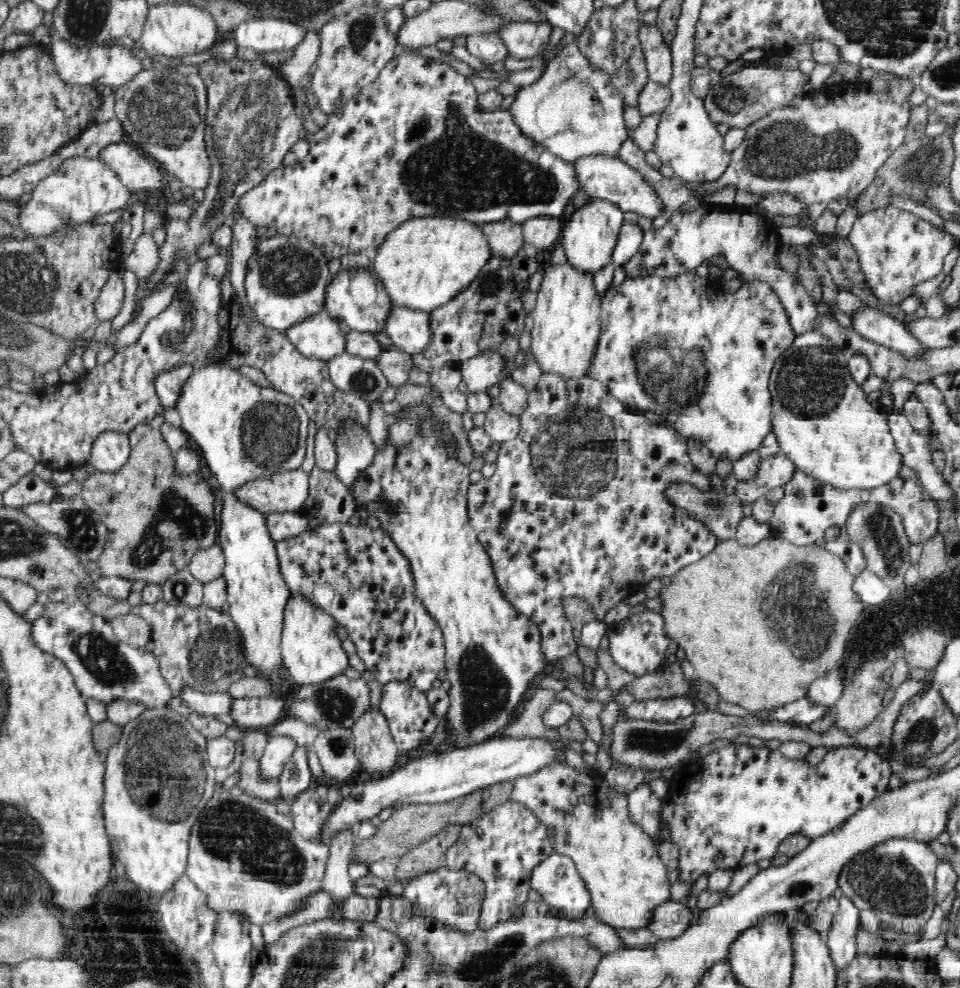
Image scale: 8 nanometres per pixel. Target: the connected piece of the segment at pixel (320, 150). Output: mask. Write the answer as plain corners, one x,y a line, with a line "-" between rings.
398,51
370,86
366,86
358,96
352,96
344,106
331,112
324,127
320,127
320,130
314,132
314,136
307,138
310,149
301,162
293,166
282,164
273,168
261,183
252,187
240,198
238,210
256,227
274,228
278,235
293,235
300,239
308,239
316,247
322,249
322,253
329,260
337,258
346,260
349,255
364,252
366,248
378,248
385,242
392,230
416,217
454,217
474,224
500,221
523,224
534,217
554,216
558,218
562,216
566,212
566,206
572,202
572,198
582,192
582,183
578,179
578,171
574,164
560,160
531,138
526,138
512,120
508,110
482,111
477,101
478,95
471,79
458,73
448,64
438,63
434,58
418,53

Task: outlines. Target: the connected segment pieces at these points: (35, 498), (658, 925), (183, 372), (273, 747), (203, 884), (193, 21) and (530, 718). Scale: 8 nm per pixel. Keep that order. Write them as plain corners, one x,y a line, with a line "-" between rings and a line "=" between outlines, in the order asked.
33,470
3,492
6,507
50,504
59,496
56,486
48,484
42,476
36,476
=
668,901
656,908
654,912
654,922
649,928
654,935
658,935
661,940
678,938
691,928
694,910
686,904
677,901
=
190,365
176,366
156,378
156,384
154,384
156,385
156,393
166,408
176,408
182,388
188,382
188,378
192,376
193,369
=
271,736
264,755
260,758
262,775
264,777
278,777
298,746
297,741
290,736
=
224,790
221,794
215,794
208,800
206,806
199,814
198,821
192,828
192,833
189,842
188,852
188,866
186,868
186,876
196,883
204,893
206,893
208,907
215,910
217,913
224,912
236,914
241,916
243,920
247,920
249,924
258,924
258,926
264,926
264,924
270,924
270,922
280,922
282,918
288,918
292,914
296,914
300,908
306,908
306,900
314,894
318,894
320,890
323,890
323,878
325,875
325,868
329,859
330,845
328,842
315,842
306,840
301,834
298,834
294,829
294,824
288,816
284,816
277,811
274,802
264,801
260,798
254,798
246,793
238,794
238,796
232,796
231,793
=
160,4
150,6
141,36
142,46
147,56
170,56
182,58
208,50
218,36
222,26
206,10
200,10
190,4
=
537,690
533,696
527,699
522,716
516,722
512,722
508,729
502,732
501,737
540,737
545,738
553,734
551,728
546,726
543,715
550,704
556,702
556,693

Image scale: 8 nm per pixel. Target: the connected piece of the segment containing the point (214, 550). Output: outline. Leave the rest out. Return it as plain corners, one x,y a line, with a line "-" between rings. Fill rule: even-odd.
218,543
197,550
189,564
189,571
196,580
207,583
223,576
225,554

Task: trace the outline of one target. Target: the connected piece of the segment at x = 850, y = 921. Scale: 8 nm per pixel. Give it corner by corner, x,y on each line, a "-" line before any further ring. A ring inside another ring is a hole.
844,895
839,898
839,903
832,928
824,935
835,969
837,972
844,972
858,957
856,931
860,928
859,909

